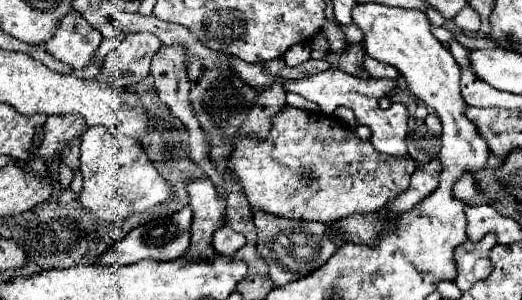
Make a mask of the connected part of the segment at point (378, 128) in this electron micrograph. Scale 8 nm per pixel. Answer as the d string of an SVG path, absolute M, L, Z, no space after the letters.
M329 69L325 73L317 73L309 79L299 79L299 81L287 81L285 83L285 91L289 93L297 93L313 103L317 103L321 107L321 113L331 117L333 111L341 105L351 107L355 111L355 117L361 125L371 127L373 137L371 143L377 151L387 153L387 155L399 155L399 157L407 157L407 145L405 145L405 137L407 137L407 121L408 110L404 104L393 103L388 109L381 109L378 100L385 95L389 95L393 89L397 87L397 81L389 81L389 79L363 79L353 77L341 69Z

